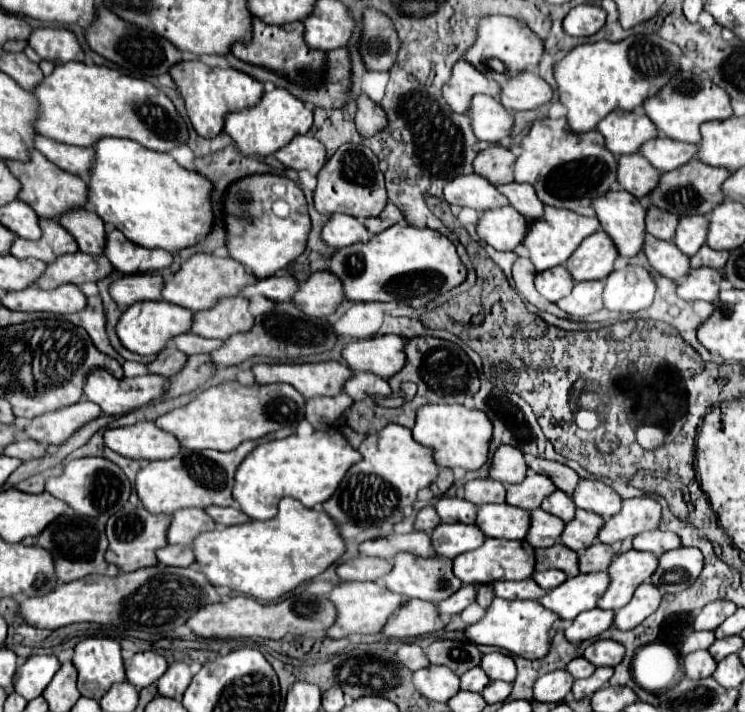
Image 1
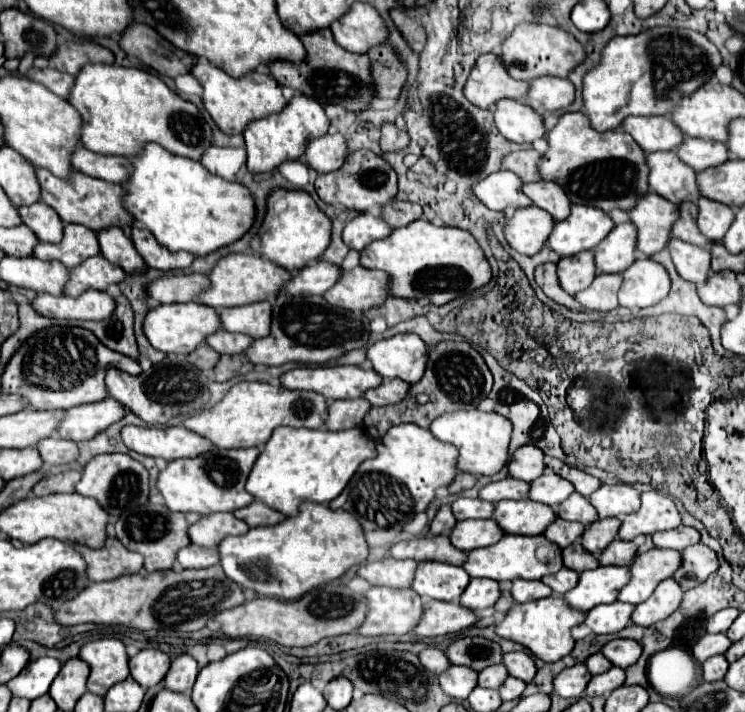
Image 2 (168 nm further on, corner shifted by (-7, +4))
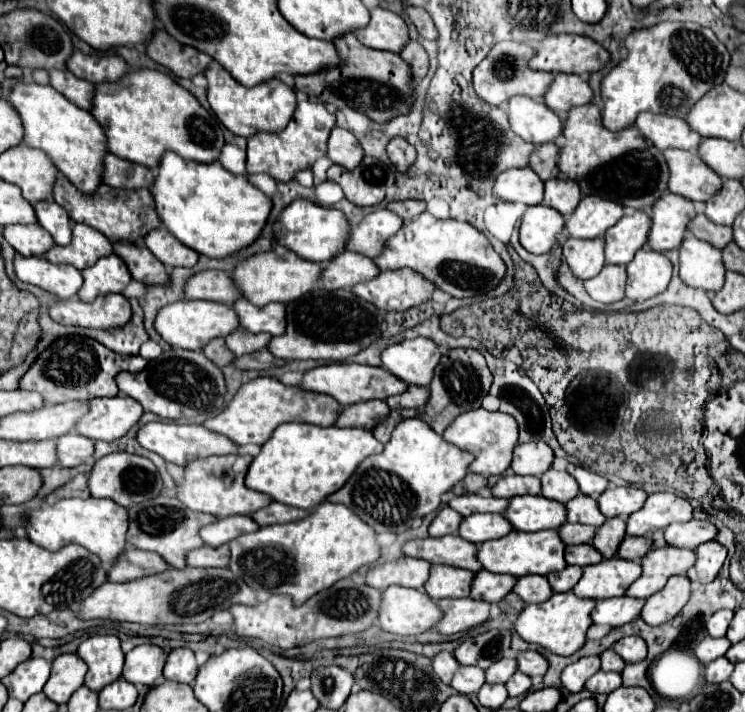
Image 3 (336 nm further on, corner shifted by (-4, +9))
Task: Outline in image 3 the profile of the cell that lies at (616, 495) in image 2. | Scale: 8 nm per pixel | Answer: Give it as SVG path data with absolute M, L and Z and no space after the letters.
M608 487L600 497L598 497L598 507L604 517L622 517L626 519L634 511L638 511L648 493L638 487Z

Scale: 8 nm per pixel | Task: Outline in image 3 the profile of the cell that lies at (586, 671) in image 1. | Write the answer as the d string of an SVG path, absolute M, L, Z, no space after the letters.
M606 649L604 653L600 653L600 661L602 661L602 669L604 671L618 671L624 669L624 661L620 661L620 657L616 657L616 653L612 649Z

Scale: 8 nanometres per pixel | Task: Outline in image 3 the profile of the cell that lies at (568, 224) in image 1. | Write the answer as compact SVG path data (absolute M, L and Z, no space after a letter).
M584 197L574 209L572 217L566 219L566 231L574 239L596 239L606 233L624 215L622 205L604 201L600 197Z

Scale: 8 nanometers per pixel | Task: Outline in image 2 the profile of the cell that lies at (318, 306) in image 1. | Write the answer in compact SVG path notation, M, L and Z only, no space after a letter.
M359 266L359 268L343 272L341 280L325 294L325 300L331 306L345 308L345 310L361 310L361 312L371 310L371 308L381 306L389 298L389 294L387 294L389 282L391 282L391 278L387 278L387 274L383 274L383 270L367 270L367 268Z

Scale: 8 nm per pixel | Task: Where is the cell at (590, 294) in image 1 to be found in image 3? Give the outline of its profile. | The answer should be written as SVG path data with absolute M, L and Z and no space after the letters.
M604 265L604 269L584 281L588 295L600 303L616 303L624 297L624 283L626 283L626 267L622 265Z

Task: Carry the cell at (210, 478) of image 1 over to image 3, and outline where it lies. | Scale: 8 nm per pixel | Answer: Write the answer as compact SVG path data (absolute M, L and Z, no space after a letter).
M232 453L222 457L212 455L206 459L196 459L184 465L184 479L176 483L176 499L192 511L210 513L214 517L248 515L252 513L252 509L262 509L262 505L268 505L270 497L260 491L252 491L244 485L244 475L250 463L252 455L246 453Z

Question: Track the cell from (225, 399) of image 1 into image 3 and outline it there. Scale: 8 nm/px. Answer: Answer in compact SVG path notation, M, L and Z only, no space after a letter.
M256 377L238 389L238 393L222 409L222 413L218 413L212 419L206 419L204 427L228 437L236 445L248 445L248 443L264 445L272 435L272 431L282 423L298 421L298 423L312 423L318 427L330 427L340 415L340 409L342 405L330 395L304 391L300 387L286 387L272 377Z

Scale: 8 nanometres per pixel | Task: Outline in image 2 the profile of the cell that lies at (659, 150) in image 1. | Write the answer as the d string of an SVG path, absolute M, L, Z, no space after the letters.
M685 138L683 146L677 148L677 154L697 172L711 166L721 166L725 160L729 160L727 146L723 142L707 142L699 138Z

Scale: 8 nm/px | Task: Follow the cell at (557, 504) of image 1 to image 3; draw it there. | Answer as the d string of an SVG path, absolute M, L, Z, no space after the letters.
M578 493L572 501L568 501L566 509L568 509L568 521L572 523L586 523L598 527L606 521L600 509L596 509L596 501L584 493Z

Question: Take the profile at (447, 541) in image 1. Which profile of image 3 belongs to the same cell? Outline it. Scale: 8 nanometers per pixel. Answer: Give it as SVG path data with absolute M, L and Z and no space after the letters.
M468 515L462 519L458 535L464 537L470 543L484 543L490 539L500 539L504 537L508 531L512 531L512 527L508 525L508 521L504 521L502 515Z

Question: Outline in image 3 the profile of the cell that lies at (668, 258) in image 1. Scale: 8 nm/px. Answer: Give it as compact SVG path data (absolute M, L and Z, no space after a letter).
M686 235L678 247L680 253L680 279L696 289L716 291L724 285L724 265L720 249Z

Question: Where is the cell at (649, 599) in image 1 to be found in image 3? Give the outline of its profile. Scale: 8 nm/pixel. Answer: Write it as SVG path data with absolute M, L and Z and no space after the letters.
M674 575L668 579L664 589L646 599L640 617L648 625L662 625L680 613L690 599L690 581L686 575Z

